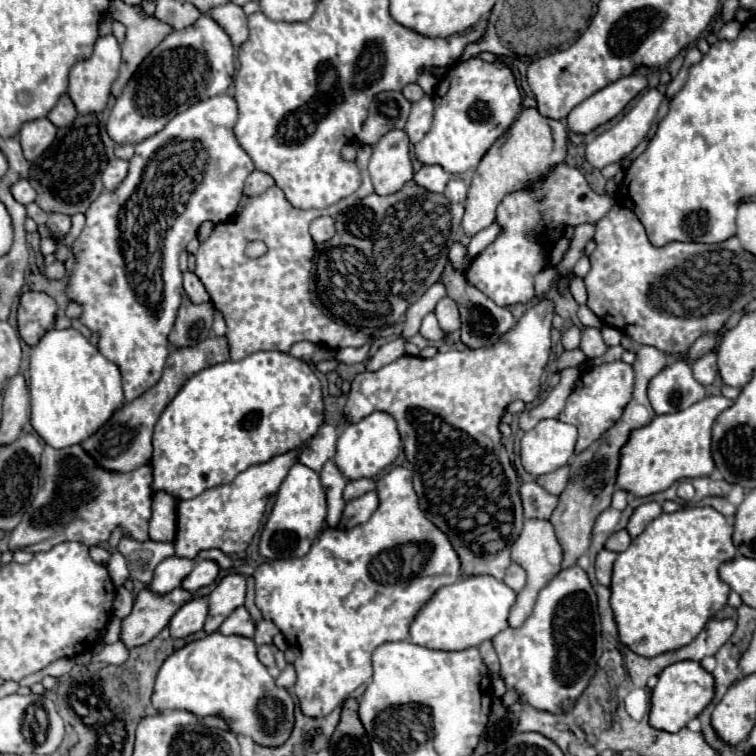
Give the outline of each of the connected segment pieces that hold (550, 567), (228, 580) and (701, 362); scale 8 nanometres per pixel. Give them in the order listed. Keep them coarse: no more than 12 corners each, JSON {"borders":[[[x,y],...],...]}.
{"borders":[[[526,519],[512,559],[526,587],[510,613],[520,627],[538,593],[560,573],[562,547],[550,521]],[[224,577],[208,595],[204,631],[218,631],[222,621],[244,605],[246,579]],[[706,353],[692,363],[694,379],[710,385],[716,379],[716,355]]]}

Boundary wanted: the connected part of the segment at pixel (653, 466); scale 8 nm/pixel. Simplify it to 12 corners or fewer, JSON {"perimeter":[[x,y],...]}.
{"perimeter":[[710,395],[656,415],[622,447],[618,487],[636,497],[708,477],[712,423]]}

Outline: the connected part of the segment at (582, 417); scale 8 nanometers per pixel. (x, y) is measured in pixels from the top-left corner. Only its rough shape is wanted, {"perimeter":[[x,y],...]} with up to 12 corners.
{"perimeter":[[588,365],[560,421],[578,429],[576,453],[620,419],[634,371]]}

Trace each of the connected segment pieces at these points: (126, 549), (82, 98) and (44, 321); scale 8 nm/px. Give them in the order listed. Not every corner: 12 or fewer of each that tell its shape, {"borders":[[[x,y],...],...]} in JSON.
{"borders":[[[124,537],[118,553],[130,577],[148,585],[156,565],[174,555],[172,543]],[[114,35],[70,69],[78,113],[100,113],[122,63]],[[46,293],[20,297],[18,331],[28,345],[54,327]]]}

